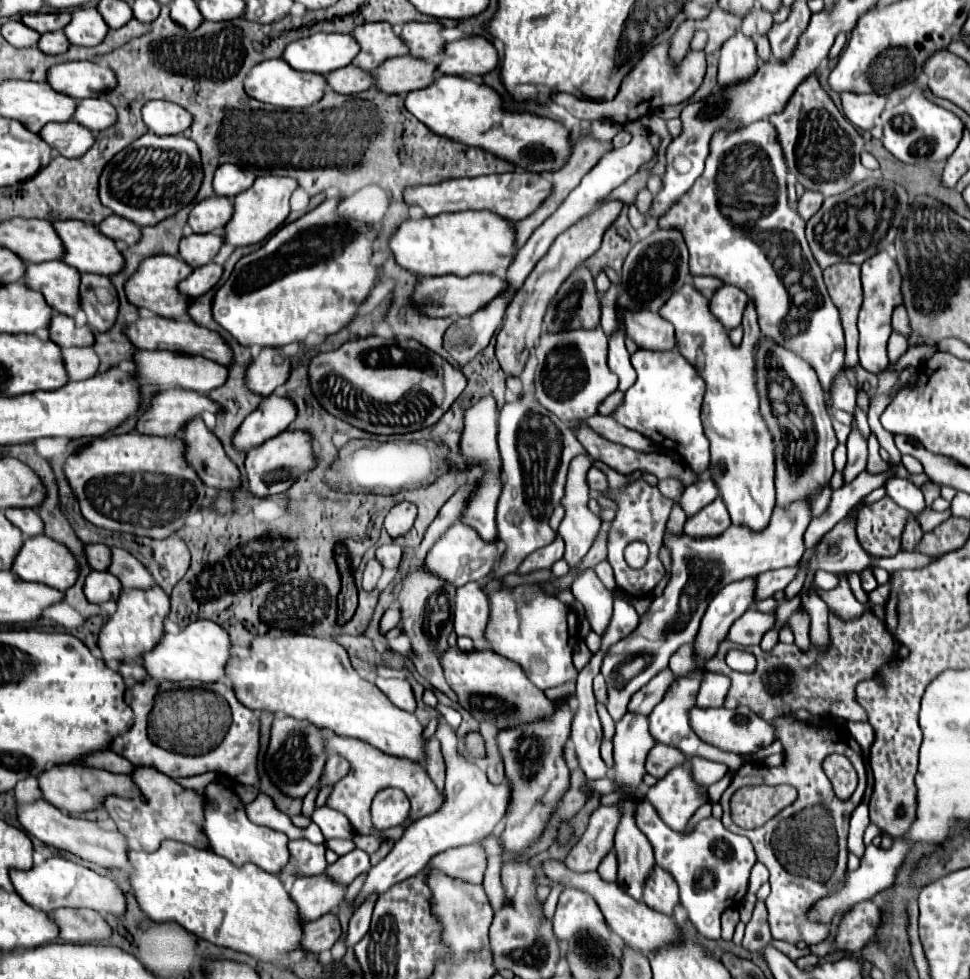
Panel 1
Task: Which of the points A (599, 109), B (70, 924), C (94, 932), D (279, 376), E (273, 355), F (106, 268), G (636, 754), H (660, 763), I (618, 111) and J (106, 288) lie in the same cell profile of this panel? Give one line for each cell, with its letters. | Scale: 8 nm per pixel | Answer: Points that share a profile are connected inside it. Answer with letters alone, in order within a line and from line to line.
A I
B C
D E
F
G
H
J

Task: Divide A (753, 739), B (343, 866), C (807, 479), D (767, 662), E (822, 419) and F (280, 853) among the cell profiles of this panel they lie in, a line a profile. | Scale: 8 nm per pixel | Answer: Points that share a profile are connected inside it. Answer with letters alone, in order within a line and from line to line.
A
B
C E
D
F

